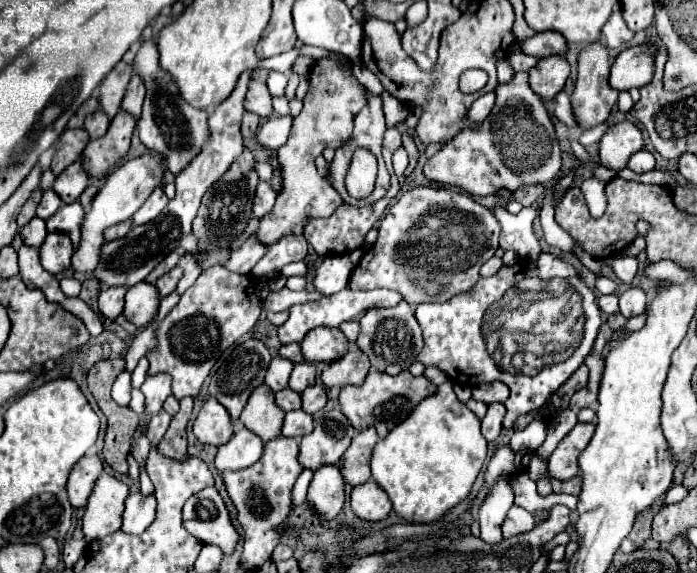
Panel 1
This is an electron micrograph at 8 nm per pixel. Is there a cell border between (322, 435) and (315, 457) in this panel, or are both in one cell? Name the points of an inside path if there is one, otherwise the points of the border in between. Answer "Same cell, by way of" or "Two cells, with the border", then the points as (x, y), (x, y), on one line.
Same cell, by way of (313, 446)

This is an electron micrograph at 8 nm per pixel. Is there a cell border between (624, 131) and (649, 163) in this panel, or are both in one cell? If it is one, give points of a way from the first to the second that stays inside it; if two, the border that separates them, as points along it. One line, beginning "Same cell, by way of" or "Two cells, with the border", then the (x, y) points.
Two cells, with the border (627, 167), (629, 158), (633, 154), (635, 154), (635, 152), (638, 152), (640, 149), (643, 149), (644, 147)

